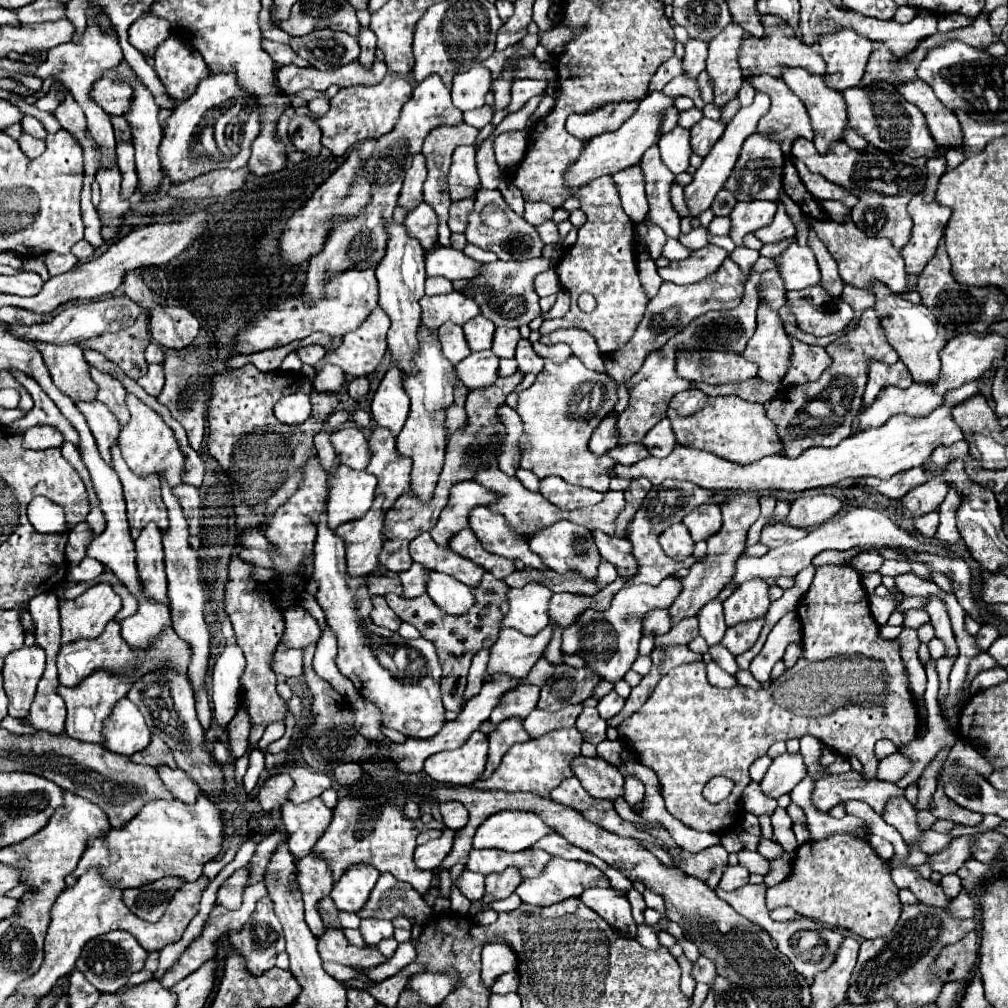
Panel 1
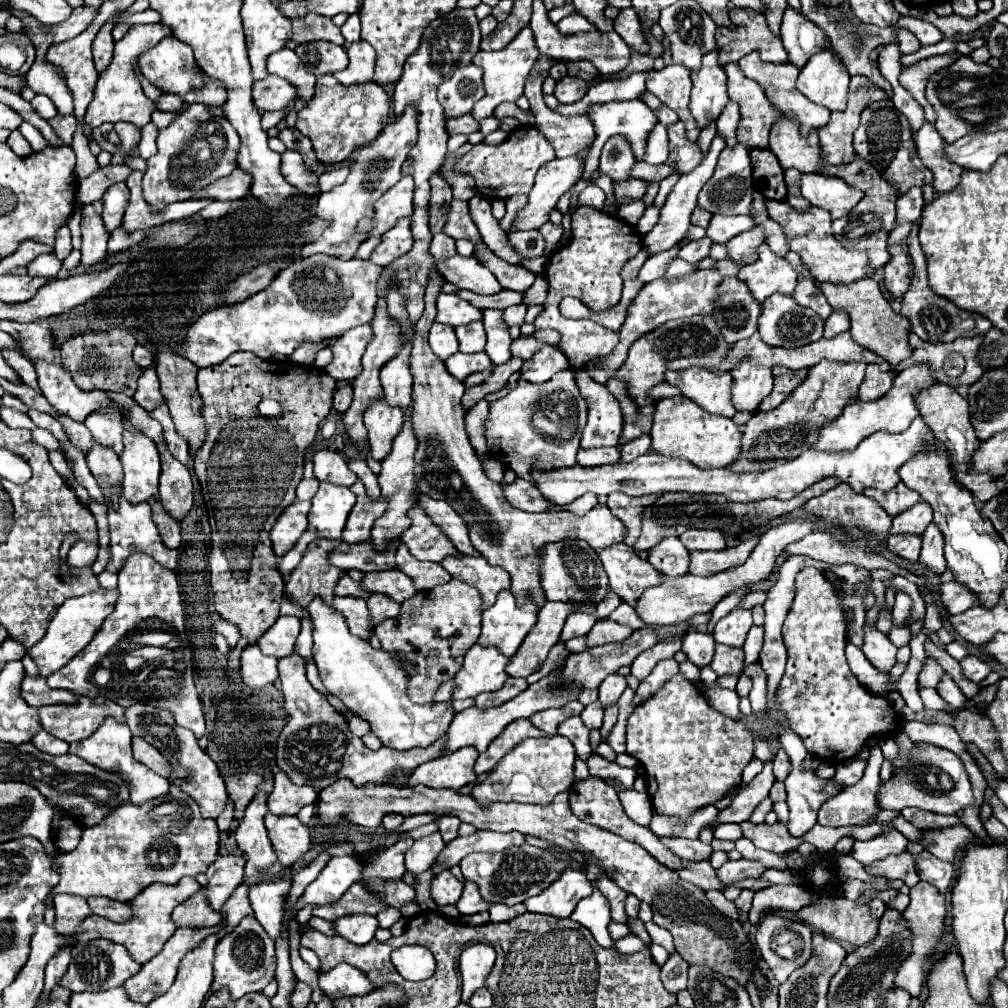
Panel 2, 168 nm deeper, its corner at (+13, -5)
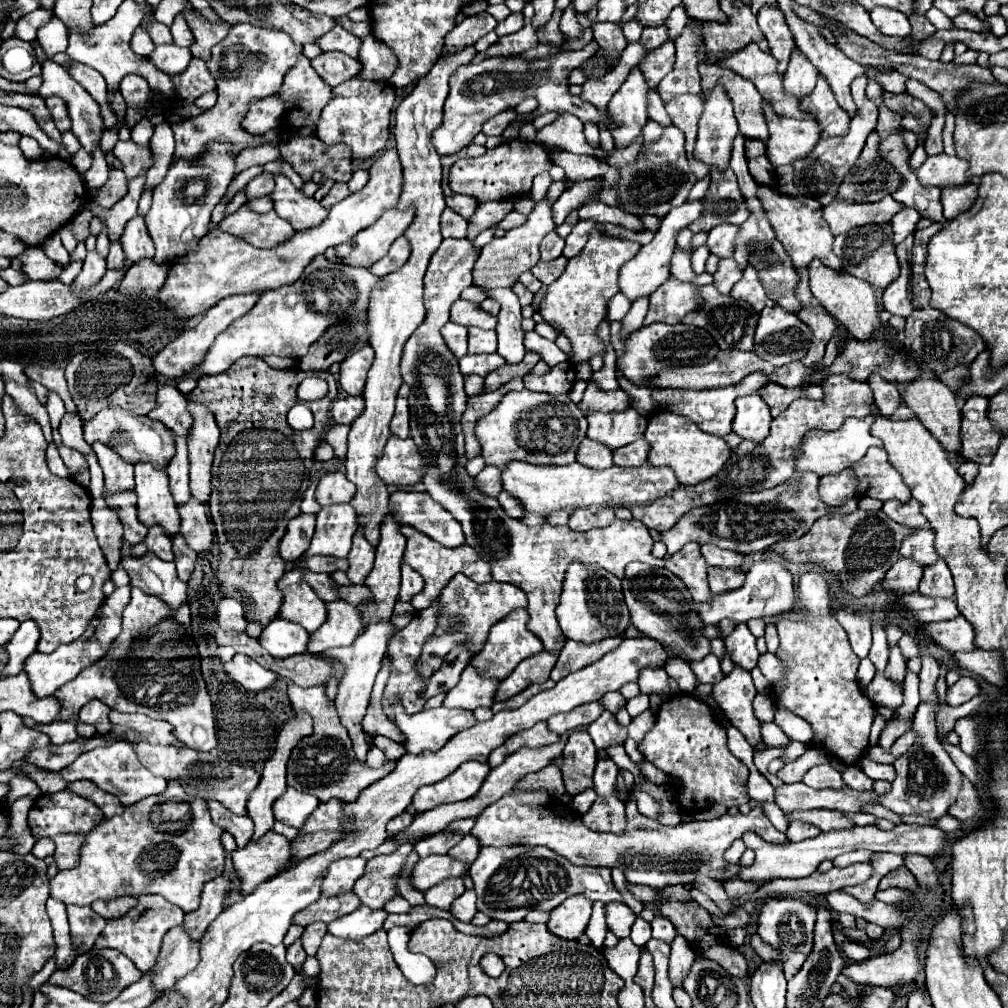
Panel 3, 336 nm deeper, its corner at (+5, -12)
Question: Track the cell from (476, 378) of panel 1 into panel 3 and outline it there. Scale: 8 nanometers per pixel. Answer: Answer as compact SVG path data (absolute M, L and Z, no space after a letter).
M480 353L480 355L464 355L460 359L460 371L462 375L480 375L486 377L488 373L492 373L494 369L498 369L500 365L504 365L504 357L500 357L498 353Z

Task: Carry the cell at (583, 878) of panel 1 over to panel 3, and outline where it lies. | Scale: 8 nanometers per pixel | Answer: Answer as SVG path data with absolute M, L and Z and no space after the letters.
M584 895L568 897L560 907L550 911L548 931L560 939L578 939L588 925L592 913L592 903Z

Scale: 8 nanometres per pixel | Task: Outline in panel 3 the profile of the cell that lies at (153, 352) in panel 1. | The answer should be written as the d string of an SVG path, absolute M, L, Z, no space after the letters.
M248 293L248 295L232 295L232 297L228 297L228 299L222 299L218 305L214 305L210 311L204 313L204 317L200 319L198 325L194 325L192 329L186 329L176 341L168 343L168 347L164 347L164 349L154 357L154 367L156 367L156 371L158 371L160 375L168 377L168 379L180 379L180 377L192 373L192 371L202 363L204 353L212 347L214 339L216 339L234 319L246 315L246 313L254 307L254 303L258 301L258 297L260 297L260 293Z

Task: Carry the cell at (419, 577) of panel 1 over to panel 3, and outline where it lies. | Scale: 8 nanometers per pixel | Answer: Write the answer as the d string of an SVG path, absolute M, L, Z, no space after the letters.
M390 621L372 623L372 625L360 635L360 639L356 639L350 647L337 648L335 656L330 656L330 651L319 654L329 659L337 658L346 666L346 675L344 675L340 687L338 687L338 695L336 695L336 699L334 699L334 707L336 707L336 713L338 713L338 717L340 717L340 723L346 727L348 737L352 739L352 747L354 747L356 759L358 759L360 763L366 761L366 753L368 753L366 733L362 731L362 719L364 719L364 715L366 715L370 691L372 691L374 679L376 679L376 673L380 671L380 663L382 663L382 657L384 657L384 651L386 651L390 633L392 633L392 623L390 623Z

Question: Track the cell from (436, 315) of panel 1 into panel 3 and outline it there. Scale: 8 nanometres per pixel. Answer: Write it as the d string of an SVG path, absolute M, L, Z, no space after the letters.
M458 299L452 305L450 319L460 323L460 325L466 325L466 327L474 325L474 327L480 327L480 329L494 329L496 323L498 323L498 319L494 315L486 313L480 305L464 301L464 299Z

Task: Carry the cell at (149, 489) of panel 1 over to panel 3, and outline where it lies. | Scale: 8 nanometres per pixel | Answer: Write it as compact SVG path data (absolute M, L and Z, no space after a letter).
M130 543L122 547L122 567L130 575L130 585L142 589L148 595L160 597L170 609L180 609L186 599L186 583L178 581L176 565L158 559L156 555L148 553L142 557L128 557L132 549Z

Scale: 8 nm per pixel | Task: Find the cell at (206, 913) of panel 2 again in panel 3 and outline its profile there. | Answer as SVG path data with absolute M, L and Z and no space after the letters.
M180 925L172 927L164 935L156 965L150 969L150 973L154 975L152 983L156 991L170 991L178 979L182 979L198 965L198 945L198 941L192 943L188 939L188 933Z

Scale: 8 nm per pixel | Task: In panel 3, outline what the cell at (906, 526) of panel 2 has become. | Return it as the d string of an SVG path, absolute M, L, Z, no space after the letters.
M924 527L924 529L916 529L914 535L906 537L902 547L900 547L900 557L906 559L916 559L918 565L922 565L924 569L934 565L938 561L936 549L934 549L934 533Z

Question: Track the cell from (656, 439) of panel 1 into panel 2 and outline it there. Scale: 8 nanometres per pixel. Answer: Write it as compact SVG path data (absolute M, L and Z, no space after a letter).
M644 434L644 436L640 436L640 438L636 438L636 440L620 446L620 450L622 450L622 452L620 452L620 454L622 454L622 460L624 460L624 462L636 460L638 456L650 452L650 444L652 444L652 438L650 438L648 434Z

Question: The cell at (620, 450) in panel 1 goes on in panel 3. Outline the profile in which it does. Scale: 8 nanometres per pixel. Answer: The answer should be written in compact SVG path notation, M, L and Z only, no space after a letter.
M584 439L576 451L576 461L592 467L592 469L604 469L612 467L612 449L608 449L604 443L598 443L594 439Z

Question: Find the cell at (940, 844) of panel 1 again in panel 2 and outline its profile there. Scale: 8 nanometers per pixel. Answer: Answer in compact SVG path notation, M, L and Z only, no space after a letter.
M886 828L886 832L878 838L872 838L868 842L854 842L854 848L850 854L856 860L860 860L864 866L868 866L868 864L884 860L888 856L906 852L908 844L910 844L910 840L904 834L900 834L896 828Z

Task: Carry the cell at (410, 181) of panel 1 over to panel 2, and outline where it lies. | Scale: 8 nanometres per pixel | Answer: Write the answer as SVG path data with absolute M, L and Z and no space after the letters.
M402 176L400 182L396 182L388 192L384 192L384 196L376 202L376 224L372 236L382 236L400 218L412 214L412 190L412 176Z

